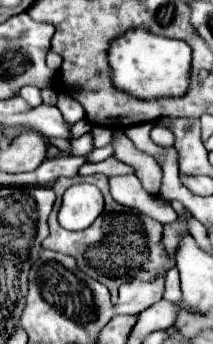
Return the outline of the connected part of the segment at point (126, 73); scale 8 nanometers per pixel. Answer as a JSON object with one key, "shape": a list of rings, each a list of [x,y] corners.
{"shape":[[[127,29],[115,37],[107,49],[113,87],[131,97],[151,101],[161,97],[183,97],[189,89],[191,49],[185,41],[149,33],[145,29]]]}

